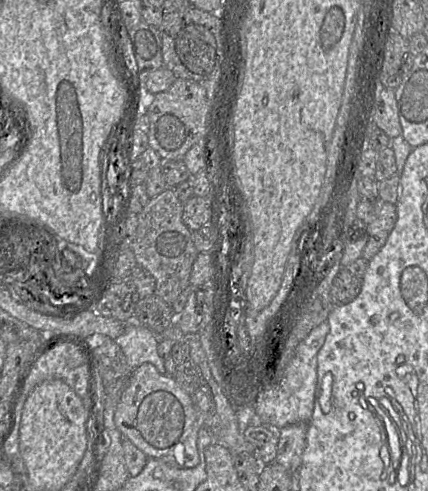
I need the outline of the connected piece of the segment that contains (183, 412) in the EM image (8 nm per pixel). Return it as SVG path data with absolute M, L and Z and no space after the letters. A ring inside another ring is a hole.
M150 363L132 370L114 413L116 428L123 439L130 440L148 458L159 459L175 468L193 468L199 464L197 438L205 420L191 395L177 385L173 376L160 374Z

